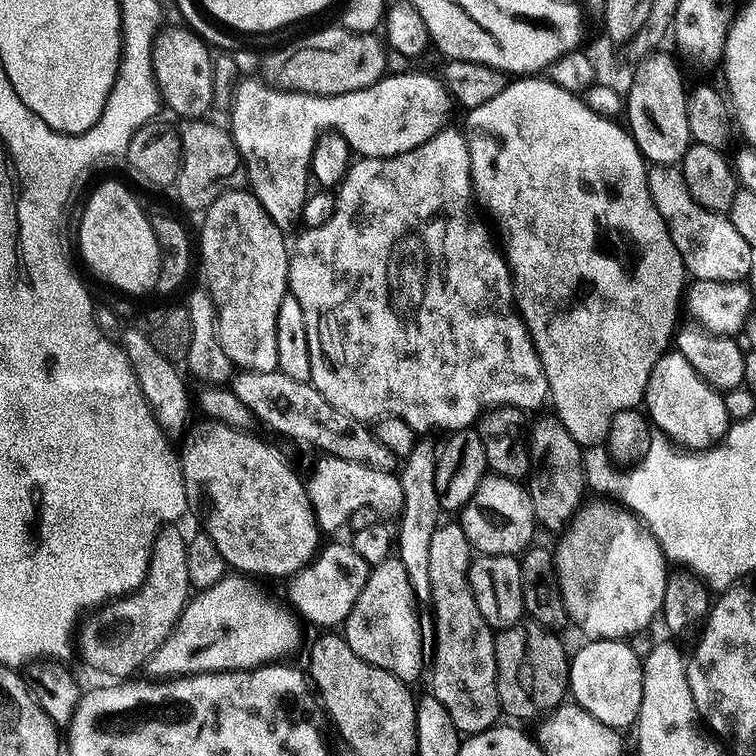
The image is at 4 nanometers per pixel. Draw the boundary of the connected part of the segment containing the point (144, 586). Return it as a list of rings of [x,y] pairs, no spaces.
[[[165,526],[154,538],[152,553],[148,559],[148,573],[138,587],[126,596],[119,597],[95,609],[78,628],[78,644],[84,660],[92,668],[105,672],[108,678],[128,678],[145,667],[154,650],[163,648],[172,627],[178,622],[185,604],[190,599],[190,585],[187,578],[187,546],[189,541],[179,532],[179,527]]]

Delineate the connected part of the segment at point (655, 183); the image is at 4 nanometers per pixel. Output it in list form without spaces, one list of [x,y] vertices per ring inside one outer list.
[[[654,164],[648,168],[648,189],[658,214],[668,227],[670,238],[684,263],[685,273],[697,280],[731,280],[740,282],[752,268],[754,249],[734,230],[727,215],[711,212],[690,194],[679,167],[675,164]]]

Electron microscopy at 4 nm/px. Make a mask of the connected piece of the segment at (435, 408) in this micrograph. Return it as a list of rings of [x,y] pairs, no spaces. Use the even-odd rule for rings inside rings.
[[[445,126],[434,138],[422,142],[414,150],[406,150],[406,154],[397,156],[369,156],[367,158],[357,159],[348,165],[348,172],[344,179],[340,181],[335,189],[336,209],[330,215],[328,221],[322,223],[317,228],[305,227],[301,236],[297,238],[296,245],[293,243],[290,248],[288,258],[288,291],[291,296],[298,298],[298,306],[302,306],[302,318],[306,322],[306,342],[310,342],[310,374],[312,375],[310,383],[319,390],[322,398],[334,406],[334,410],[342,410],[342,414],[350,414],[350,418],[358,418],[365,422],[375,422],[382,416],[397,416],[402,418],[418,434],[426,434],[430,428],[448,428],[449,433],[457,432],[459,428],[470,428],[475,425],[479,419],[482,410],[487,410],[495,406],[507,406],[509,408],[519,408],[529,410],[528,408],[540,408],[549,399],[548,383],[546,374],[542,370],[542,362],[538,358],[536,348],[532,345],[532,339],[528,334],[528,328],[525,327],[524,321],[520,319],[520,313],[516,310],[516,305],[512,299],[512,277],[508,274],[508,263],[504,259],[489,225],[480,221],[481,213],[474,203],[474,193],[472,191],[472,176],[470,175],[468,144],[464,140],[464,133],[459,127]]]

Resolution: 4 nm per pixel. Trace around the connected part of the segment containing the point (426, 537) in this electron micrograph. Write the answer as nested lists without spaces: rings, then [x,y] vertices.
[[[430,438],[417,439],[410,454],[403,457],[399,465],[398,475],[404,505],[398,517],[400,525],[395,525],[394,528],[395,555],[402,562],[402,566],[406,566],[406,574],[410,578],[412,589],[420,598],[428,598],[432,594],[430,590],[430,537],[434,535],[434,530],[442,518],[440,517],[442,509],[438,502],[438,490],[434,486],[438,444],[426,439]]]

